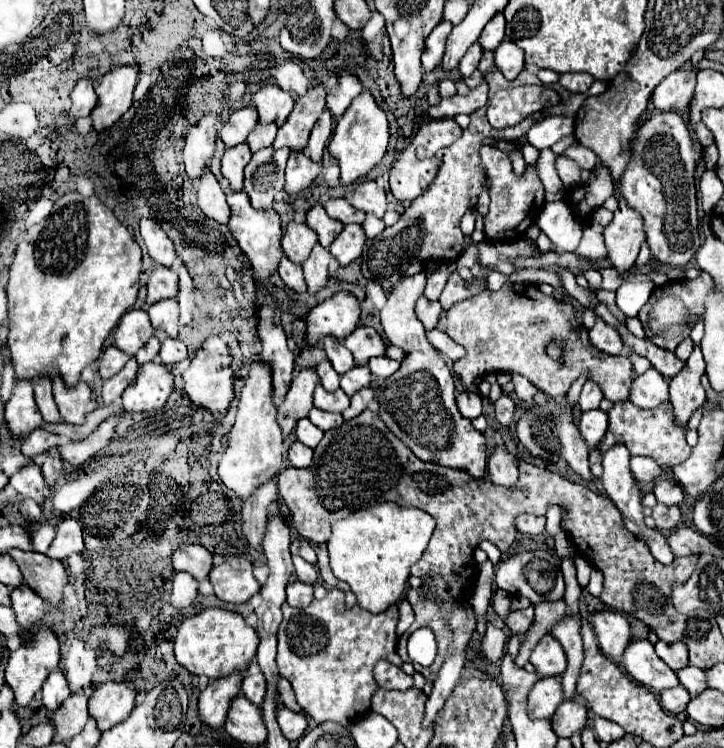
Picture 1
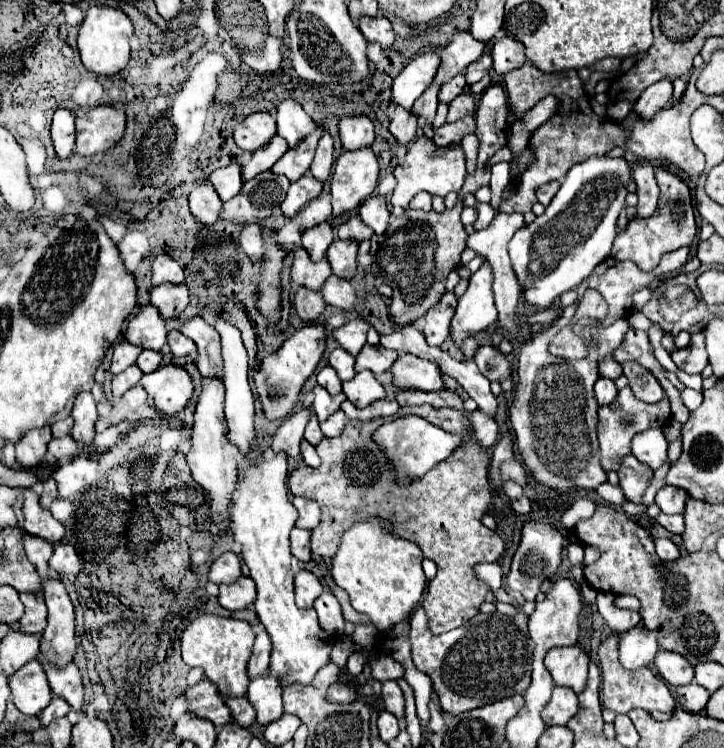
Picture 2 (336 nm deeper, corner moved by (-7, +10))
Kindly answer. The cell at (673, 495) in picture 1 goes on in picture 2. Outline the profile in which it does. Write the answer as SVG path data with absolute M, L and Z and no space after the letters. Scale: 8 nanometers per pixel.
M666 486L656 494L654 502L660 506L660 510L664 514L684 514L686 496L688 494L684 490L680 490L676 486Z

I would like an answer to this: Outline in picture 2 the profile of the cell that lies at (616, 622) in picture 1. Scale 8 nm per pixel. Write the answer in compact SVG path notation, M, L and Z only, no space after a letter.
M636 626L626 634L620 634L620 662L628 670L638 670L654 662L658 654L656 632Z

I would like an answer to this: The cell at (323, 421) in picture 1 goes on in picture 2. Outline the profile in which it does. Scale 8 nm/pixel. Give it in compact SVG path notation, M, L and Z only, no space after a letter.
M338 410L338 412L334 412L326 422L322 422L320 428L322 428L322 434L324 434L324 436L334 438L334 436L340 436L340 432L344 430L344 424L346 424L346 416L344 416L342 410Z

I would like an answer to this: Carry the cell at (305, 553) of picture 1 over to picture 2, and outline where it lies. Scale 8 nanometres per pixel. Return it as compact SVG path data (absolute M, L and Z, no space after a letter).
M296 496L292 500L292 504L296 506L300 518L296 522L298 528L306 528L306 530L312 530L318 526L320 522L320 506L316 500L310 500L310 498L302 498L302 496Z

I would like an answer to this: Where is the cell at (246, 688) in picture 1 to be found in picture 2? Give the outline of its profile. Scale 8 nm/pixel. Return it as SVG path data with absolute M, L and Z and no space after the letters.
M246 696L242 698L226 698L224 704L230 708L230 714L234 718L234 722L242 728L248 728L254 720L256 720L256 712L252 708L252 704L248 702Z

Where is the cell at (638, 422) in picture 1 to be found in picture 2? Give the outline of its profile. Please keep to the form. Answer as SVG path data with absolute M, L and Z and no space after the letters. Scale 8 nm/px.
M628 386L622 388L618 392L616 400L610 406L600 406L598 408L598 440L600 440L600 450L602 450L602 468L606 472L608 470L618 472L620 464L622 464L622 458L630 454L630 442L632 442L634 434L644 432L648 428L664 426L670 418L672 418L672 412L670 412L668 398L660 400L658 404L646 404L646 402L638 400Z

